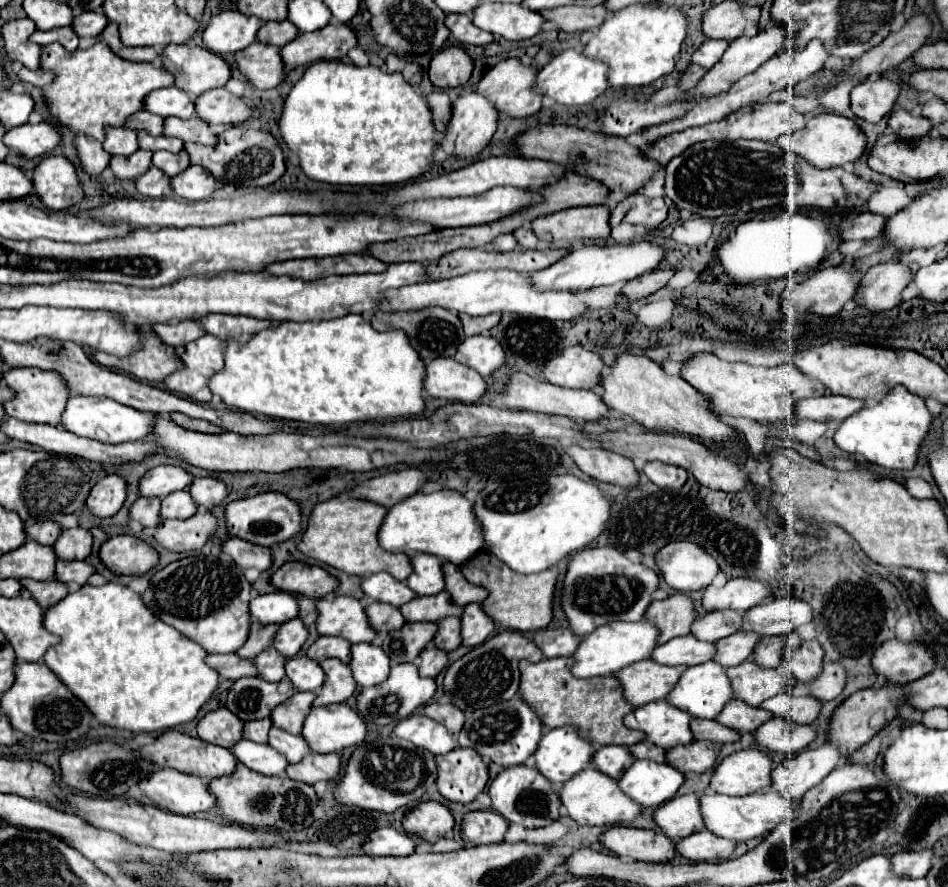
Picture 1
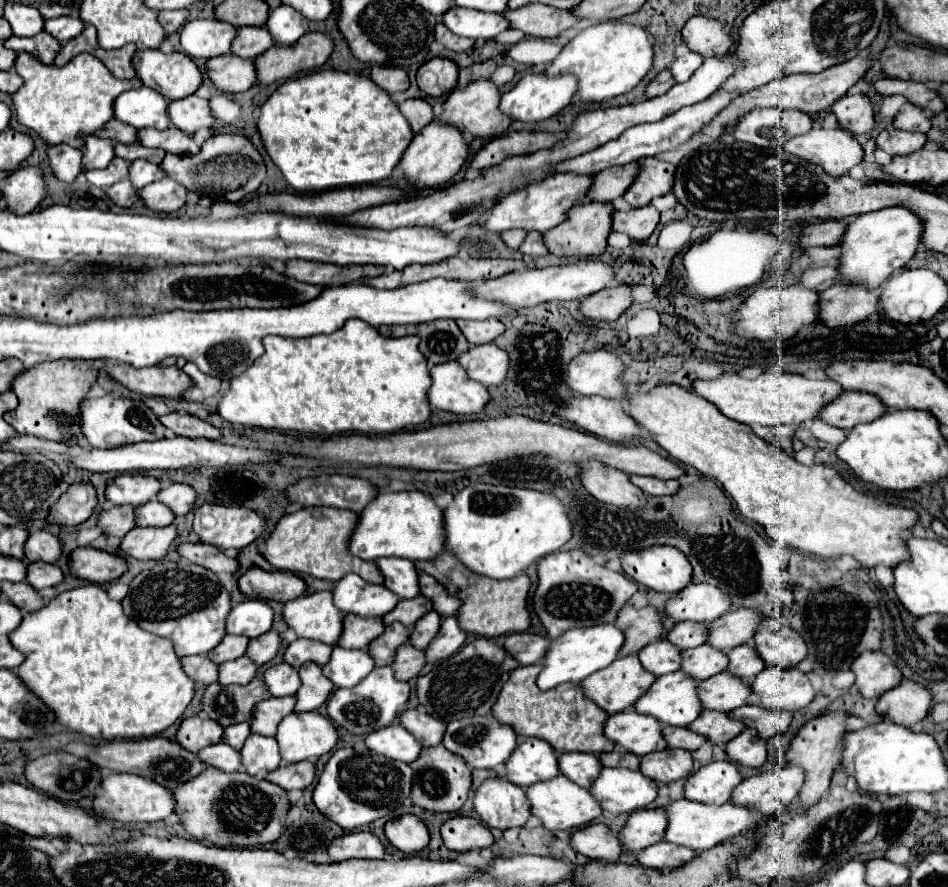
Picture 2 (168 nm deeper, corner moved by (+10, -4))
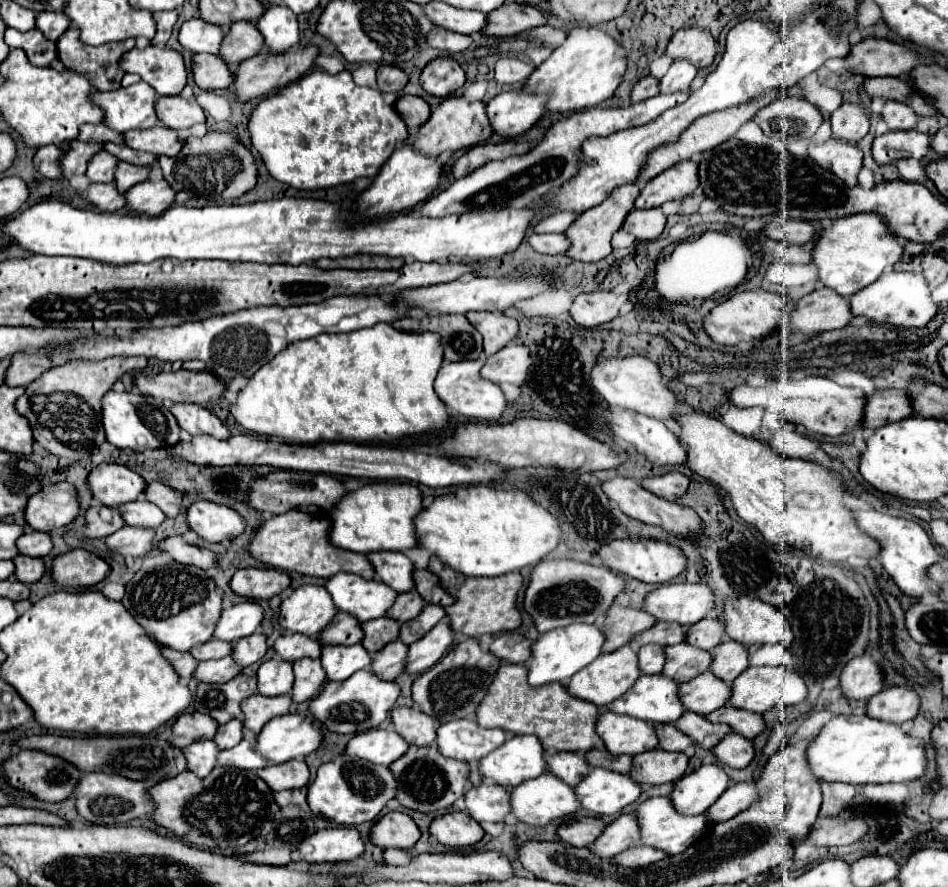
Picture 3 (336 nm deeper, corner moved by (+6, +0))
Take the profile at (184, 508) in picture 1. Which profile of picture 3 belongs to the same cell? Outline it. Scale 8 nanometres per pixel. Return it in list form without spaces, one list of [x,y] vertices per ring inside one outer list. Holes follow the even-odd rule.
[[[138,498],[134,502],[128,502],[128,504],[122,504],[118,508],[122,520],[128,524],[128,526],[140,526],[140,528],[158,528],[166,516],[162,516],[162,512],[158,510],[156,504],[148,504],[148,500],[144,498]]]

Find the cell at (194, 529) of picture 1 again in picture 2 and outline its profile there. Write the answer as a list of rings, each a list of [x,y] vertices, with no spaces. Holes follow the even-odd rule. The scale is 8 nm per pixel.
[[[174,524],[164,528],[142,528],[136,526],[128,532],[128,536],[122,540],[120,548],[126,556],[138,558],[138,560],[162,560],[174,538],[178,536],[178,530]]]

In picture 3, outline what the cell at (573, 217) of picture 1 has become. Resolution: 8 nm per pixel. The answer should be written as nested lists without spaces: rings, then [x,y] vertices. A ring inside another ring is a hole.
[[[626,184],[622,188],[616,188],[608,196],[606,202],[582,212],[582,216],[566,230],[566,236],[572,240],[572,248],[566,254],[574,260],[580,260],[580,262],[598,262],[598,260],[606,258],[612,252],[612,246],[610,246],[612,234],[622,226],[622,222],[626,220],[626,216],[634,208],[634,200],[638,198],[638,194],[640,194],[638,184]]]

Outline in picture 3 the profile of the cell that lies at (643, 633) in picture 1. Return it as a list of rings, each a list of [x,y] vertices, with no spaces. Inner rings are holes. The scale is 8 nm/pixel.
[[[570,624],[562,628],[554,628],[544,632],[532,644],[530,660],[526,662],[528,668],[528,684],[530,686],[544,686],[550,682],[566,684],[572,674],[588,666],[596,656],[602,654],[604,636],[596,624]]]

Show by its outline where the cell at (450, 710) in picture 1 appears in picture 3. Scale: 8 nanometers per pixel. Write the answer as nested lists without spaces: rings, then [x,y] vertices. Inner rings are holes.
[[[394,708],[392,710],[394,730],[414,746],[432,746],[436,722],[416,708]]]

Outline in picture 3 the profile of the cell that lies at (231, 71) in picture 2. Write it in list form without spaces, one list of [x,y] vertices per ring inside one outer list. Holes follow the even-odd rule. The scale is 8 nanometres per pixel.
[[[194,54],[192,76],[196,86],[202,90],[226,90],[234,82],[232,70],[220,56],[214,54]]]

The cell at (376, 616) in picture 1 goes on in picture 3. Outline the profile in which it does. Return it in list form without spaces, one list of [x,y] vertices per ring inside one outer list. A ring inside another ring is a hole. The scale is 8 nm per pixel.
[[[338,612],[332,622],[322,630],[318,636],[320,644],[358,644],[362,640],[362,630],[360,622],[354,620],[354,616],[346,616],[346,612]]]

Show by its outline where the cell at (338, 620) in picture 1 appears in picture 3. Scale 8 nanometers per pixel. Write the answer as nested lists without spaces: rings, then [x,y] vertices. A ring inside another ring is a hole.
[[[300,586],[292,592],[292,596],[284,598],[280,604],[278,624],[284,630],[306,634],[310,638],[318,638],[326,622],[336,614],[334,604],[330,604],[330,594],[324,586]]]

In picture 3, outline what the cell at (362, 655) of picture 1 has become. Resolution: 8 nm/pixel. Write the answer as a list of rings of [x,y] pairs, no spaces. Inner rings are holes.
[[[362,644],[352,646],[324,646],[322,648],[322,668],[328,680],[346,680],[354,672],[370,668],[372,656],[362,648]]]

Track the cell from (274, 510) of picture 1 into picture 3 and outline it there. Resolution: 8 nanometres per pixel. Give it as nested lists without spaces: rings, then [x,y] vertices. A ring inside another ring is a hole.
[[[206,500],[194,502],[186,512],[186,520],[190,530],[206,542],[234,540],[244,532],[244,518],[236,510]]]

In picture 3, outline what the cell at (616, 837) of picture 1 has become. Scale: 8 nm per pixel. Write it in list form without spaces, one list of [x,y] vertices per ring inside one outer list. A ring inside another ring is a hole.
[[[592,816],[574,818],[574,820],[564,822],[558,828],[558,838],[570,846],[584,848],[584,846],[590,846],[598,834],[602,834],[604,826],[606,826],[606,822],[600,818],[592,818]]]

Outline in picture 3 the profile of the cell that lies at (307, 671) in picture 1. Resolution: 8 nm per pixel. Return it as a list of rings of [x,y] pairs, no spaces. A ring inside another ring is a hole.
[[[272,658],[260,664],[256,672],[258,680],[258,692],[262,696],[280,696],[288,694],[292,690],[294,674],[292,674],[292,664],[280,658]]]

